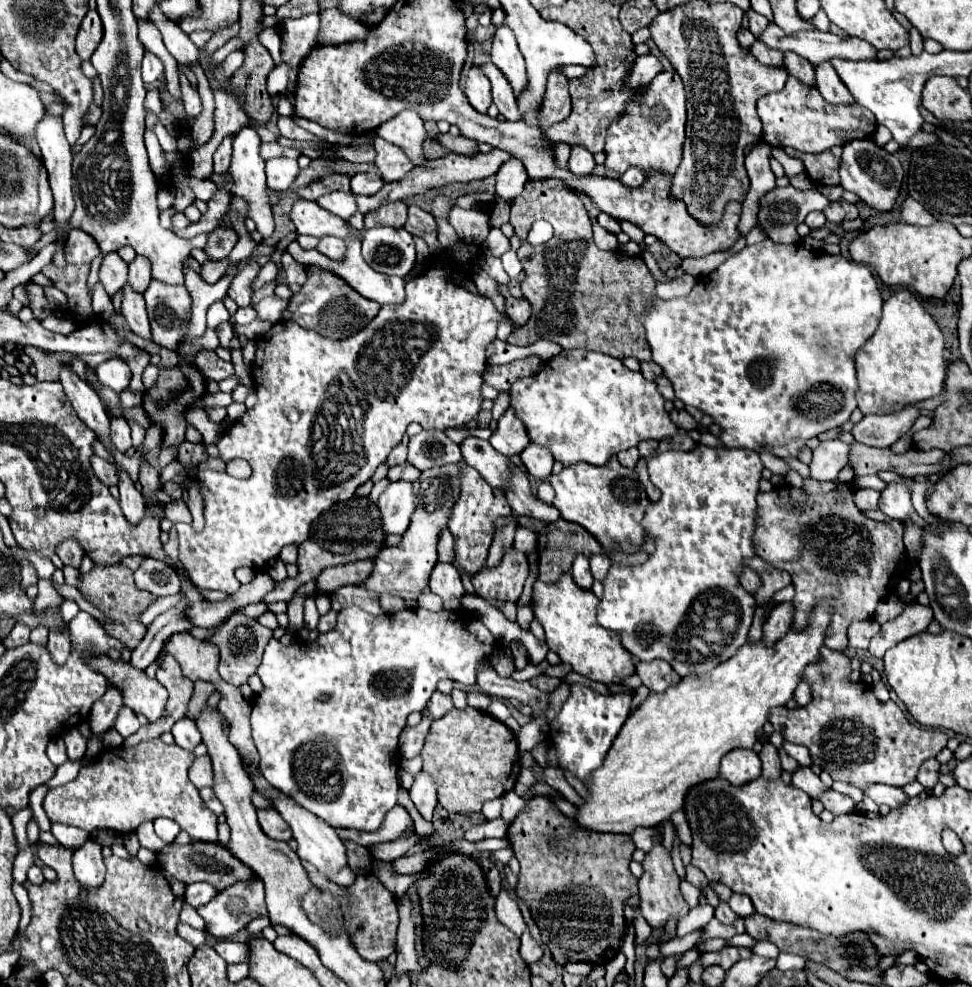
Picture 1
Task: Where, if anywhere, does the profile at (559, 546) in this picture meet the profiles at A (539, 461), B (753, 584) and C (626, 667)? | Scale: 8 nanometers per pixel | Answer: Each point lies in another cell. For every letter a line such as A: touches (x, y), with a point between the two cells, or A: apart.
A: apart
B: apart
C: touches (554, 579)

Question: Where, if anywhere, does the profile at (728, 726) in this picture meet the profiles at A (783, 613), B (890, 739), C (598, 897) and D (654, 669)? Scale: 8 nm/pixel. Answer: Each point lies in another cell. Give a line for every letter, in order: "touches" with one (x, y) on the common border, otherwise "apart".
A: touches (777, 640)
B: touches (816, 663)
C: touches (599, 831)
D: touches (667, 688)

